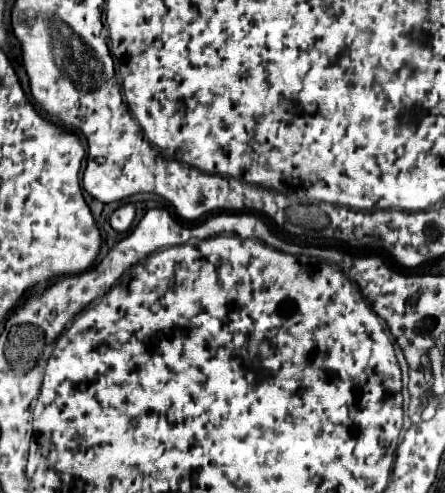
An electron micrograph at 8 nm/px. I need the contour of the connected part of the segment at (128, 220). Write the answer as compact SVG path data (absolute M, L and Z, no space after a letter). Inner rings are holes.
M132 203L119 206L119 208L113 212L113 216L111 216L111 226L113 226L113 230L117 230L117 232L129 230L129 226L133 224L135 216L136 209Z

